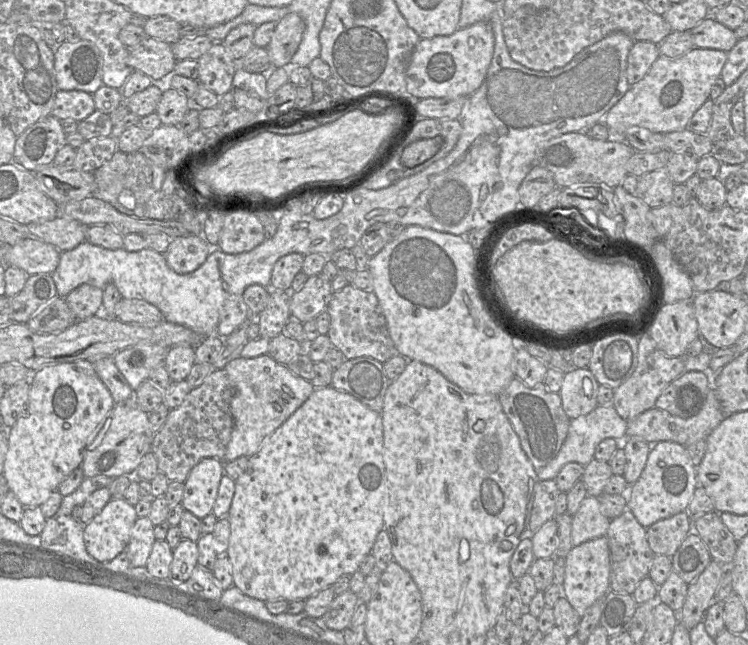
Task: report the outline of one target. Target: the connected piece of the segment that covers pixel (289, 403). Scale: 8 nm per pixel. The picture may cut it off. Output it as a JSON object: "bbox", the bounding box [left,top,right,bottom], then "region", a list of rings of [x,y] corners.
{"bbox":[223,354,315,462],"region":[[[268,354],[253,358],[237,357],[230,361],[224,370],[233,390],[231,399],[233,430],[223,458],[225,462],[233,461],[241,456],[253,456],[266,439],[307,400],[315,389],[311,381],[292,373],[286,365],[276,362]]]}

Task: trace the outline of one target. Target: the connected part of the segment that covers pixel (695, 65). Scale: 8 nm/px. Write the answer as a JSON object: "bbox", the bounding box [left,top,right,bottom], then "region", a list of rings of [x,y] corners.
{"bbox":[602,47,727,137],"region":[[[694,47],[676,58],[659,56],[649,71],[638,83],[630,86],[624,96],[607,112],[602,122],[609,128],[613,137],[621,137],[631,126],[639,126],[654,133],[668,133],[686,129],[694,113],[709,99],[715,81],[727,61],[727,52],[717,49]]]}

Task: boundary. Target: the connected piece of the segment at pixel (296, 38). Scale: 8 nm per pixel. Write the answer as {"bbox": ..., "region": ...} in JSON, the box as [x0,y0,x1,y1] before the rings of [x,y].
{"bbox":[265,13,305,68],"region":[[[296,13],[285,15],[274,30],[269,44],[265,47],[273,68],[289,68],[305,31],[304,20]]]}

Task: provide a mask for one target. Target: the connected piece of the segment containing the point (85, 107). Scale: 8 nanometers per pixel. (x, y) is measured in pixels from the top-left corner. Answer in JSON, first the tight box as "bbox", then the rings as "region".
{"bbox":[51,90,95,121],"region":[[[58,90],[51,115],[59,120],[82,121],[95,110],[92,94],[80,90]]]}

